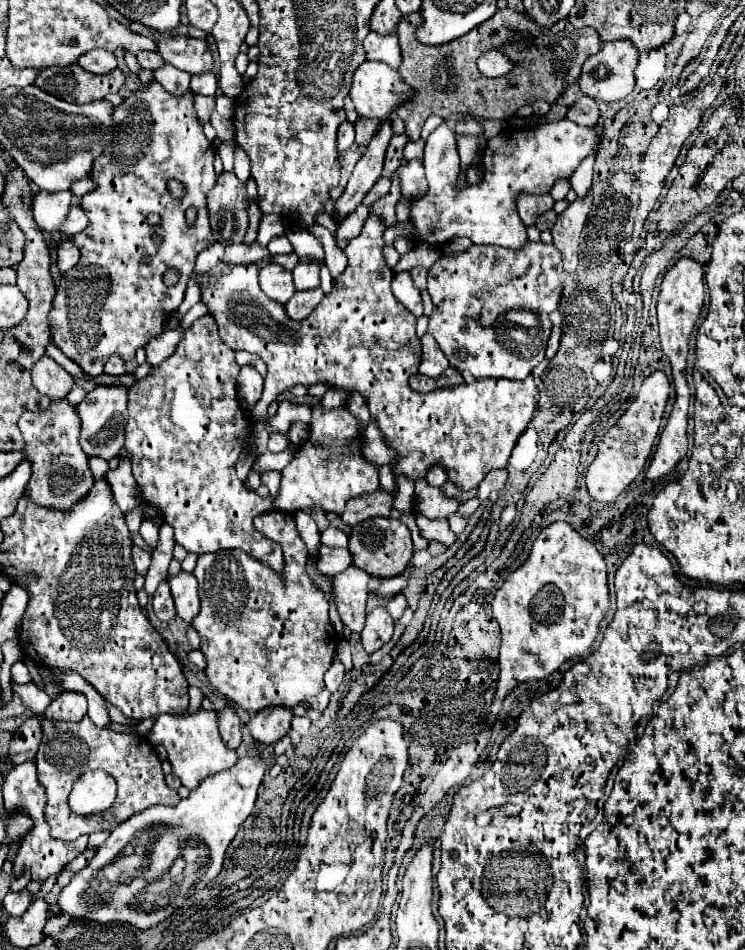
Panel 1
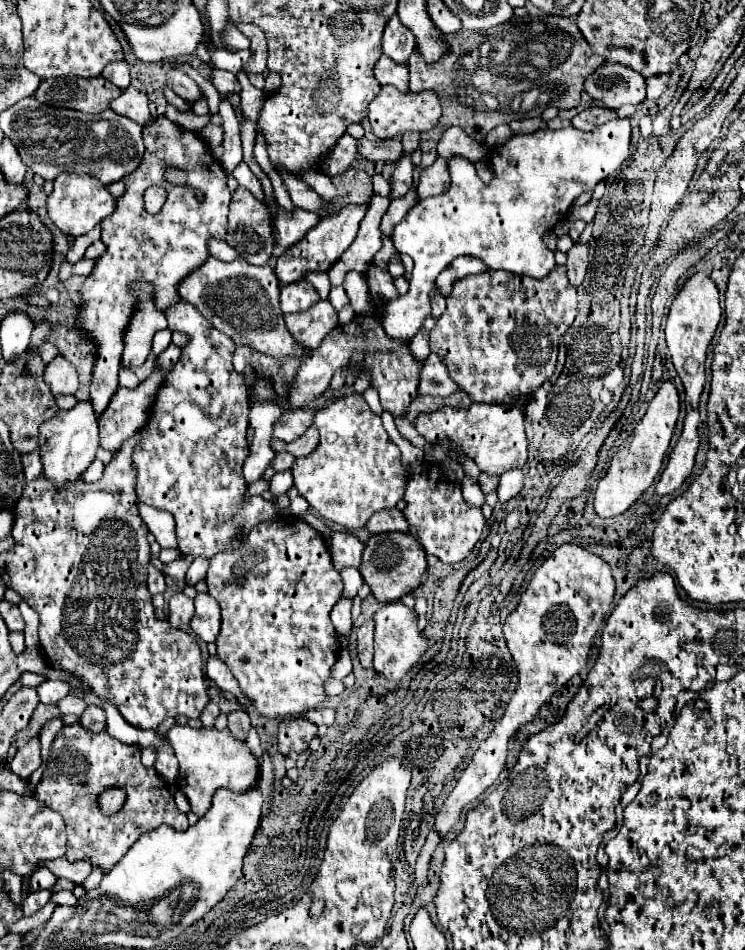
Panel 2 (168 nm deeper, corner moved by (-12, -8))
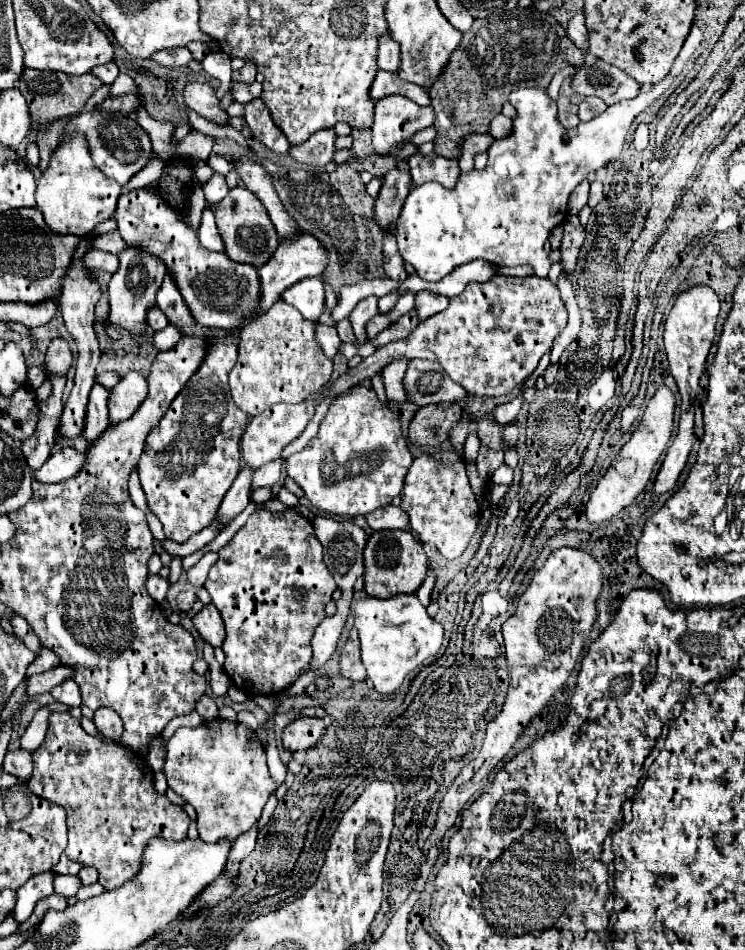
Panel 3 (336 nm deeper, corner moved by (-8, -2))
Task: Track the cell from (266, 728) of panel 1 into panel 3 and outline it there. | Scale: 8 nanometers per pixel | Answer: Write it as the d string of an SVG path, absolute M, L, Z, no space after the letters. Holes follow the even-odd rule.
M296 718L282 732L282 746L290 752L308 750L314 746L324 732L324 722L320 718Z

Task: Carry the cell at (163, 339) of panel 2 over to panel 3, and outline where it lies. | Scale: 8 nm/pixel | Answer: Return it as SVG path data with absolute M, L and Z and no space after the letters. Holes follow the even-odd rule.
M152 308L150 310L150 314L148 314L148 324L150 324L150 328L154 330L154 332L158 332L158 330L162 330L162 328L166 328L168 326L168 320L166 320L166 316L156 308Z

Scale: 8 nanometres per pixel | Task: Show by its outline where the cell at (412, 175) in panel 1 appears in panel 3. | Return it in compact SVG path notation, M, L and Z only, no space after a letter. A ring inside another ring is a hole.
M414 154L408 158L410 164L410 174L412 174L412 182L414 186L420 186L424 182L438 182L444 188L454 188L460 168L458 168L458 160L448 160L444 156L438 154Z

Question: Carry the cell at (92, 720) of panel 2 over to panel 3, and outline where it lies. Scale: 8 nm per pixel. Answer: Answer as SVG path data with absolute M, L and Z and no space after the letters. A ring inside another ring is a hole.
M98 708L94 712L94 724L100 730L102 736L110 738L110 740L120 740L122 736L122 720L116 712L112 712L112 708Z

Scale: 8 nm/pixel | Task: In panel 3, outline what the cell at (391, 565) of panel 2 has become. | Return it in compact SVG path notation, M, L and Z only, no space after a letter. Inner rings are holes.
M380 530L368 538L364 548L364 584L366 592L372 598L390 598L396 594L414 594L422 584L428 558L422 548L422 542L408 530Z

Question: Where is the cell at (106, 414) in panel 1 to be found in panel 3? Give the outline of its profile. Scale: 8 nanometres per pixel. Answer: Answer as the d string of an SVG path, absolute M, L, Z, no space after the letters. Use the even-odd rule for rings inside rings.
M128 372L110 392L108 410L110 410L110 424L120 424L128 420L138 406L146 400L148 384L140 372Z

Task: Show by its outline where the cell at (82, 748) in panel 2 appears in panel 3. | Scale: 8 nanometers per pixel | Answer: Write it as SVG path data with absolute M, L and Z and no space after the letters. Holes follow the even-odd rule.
M52 714L50 728L42 746L32 752L34 772L28 780L30 792L50 802L64 806L68 818L68 846L66 856L84 866L98 870L98 882L110 890L126 880L130 880L140 870L142 850L152 836L162 836L166 840L182 840L186 836L190 818L182 806L170 804L170 800L154 790L154 772L148 768L146 760L122 744L104 742L100 736L90 736L84 732L80 722L70 714Z

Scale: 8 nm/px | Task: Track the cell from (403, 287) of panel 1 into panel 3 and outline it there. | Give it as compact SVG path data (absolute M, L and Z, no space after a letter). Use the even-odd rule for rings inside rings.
M674 72L666 76L660 84L654 84L650 92L638 94L634 100L622 100L618 104L608 106L600 116L590 122L578 124L572 130L566 130L556 120L556 104L550 100L546 90L540 88L518 88L510 94L510 104L516 108L518 116L514 120L512 134L494 144L488 150L488 163L484 170L460 172L458 184L452 190L446 188L414 188L400 212L396 222L396 240L398 250L406 262L410 262L416 274L426 280L434 282L444 278L452 268L466 264L474 258L484 258L496 266L530 266L536 276L546 278L550 272L550 258L544 252L544 242L550 236L550 230L564 222L566 216L566 202L572 190L586 180L590 172L608 166L610 162L618 160L622 146L626 142L628 128L638 112L652 106L652 102L670 86Z

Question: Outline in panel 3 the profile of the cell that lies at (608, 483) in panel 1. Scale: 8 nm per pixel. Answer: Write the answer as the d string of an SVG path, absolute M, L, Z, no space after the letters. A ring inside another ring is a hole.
M660 386L656 390L656 394L650 398L644 416L638 424L638 428L632 432L630 440L622 446L622 450L616 454L616 458L612 460L608 472L600 478L600 482L596 484L596 488L590 494L590 500L586 504L586 516L590 522L600 524L604 520L610 520L612 516L616 516L622 508L630 506L632 500L646 488L652 470L660 458L660 454L664 452L670 436L672 436L672 420L674 420L674 408L676 408L676 398L670 392L668 386Z

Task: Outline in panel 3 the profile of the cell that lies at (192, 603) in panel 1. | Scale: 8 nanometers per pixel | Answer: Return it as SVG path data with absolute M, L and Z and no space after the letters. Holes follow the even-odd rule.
M206 604L200 612L196 612L192 616L192 624L198 630L198 634L204 638L204 642L208 642L214 648L222 644L226 632L224 632L222 616L214 604Z

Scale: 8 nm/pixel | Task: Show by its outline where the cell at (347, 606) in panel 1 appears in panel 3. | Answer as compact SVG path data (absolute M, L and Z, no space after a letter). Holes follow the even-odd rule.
M350 630L350 638L344 644L344 650L340 656L340 674L354 682L360 682L366 678L364 664L360 660L360 640L356 636L356 630Z

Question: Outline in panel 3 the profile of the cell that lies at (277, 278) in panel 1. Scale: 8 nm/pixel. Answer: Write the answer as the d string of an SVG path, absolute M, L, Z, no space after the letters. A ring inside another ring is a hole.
M322 278L300 280L300 284L294 284L282 292L282 300L294 306L306 320L318 320L324 306Z

